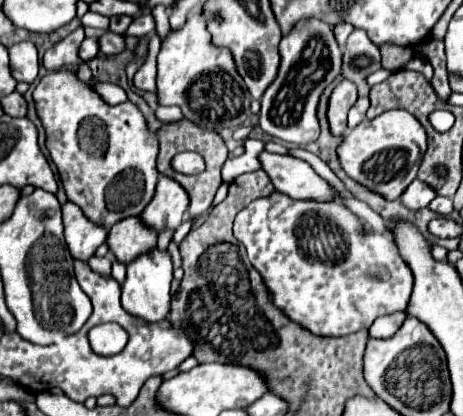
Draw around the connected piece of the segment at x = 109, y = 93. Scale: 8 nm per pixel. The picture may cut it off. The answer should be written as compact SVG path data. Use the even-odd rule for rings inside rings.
M99 83L97 91L109 105L119 105L119 103L127 101L127 93L115 83Z

